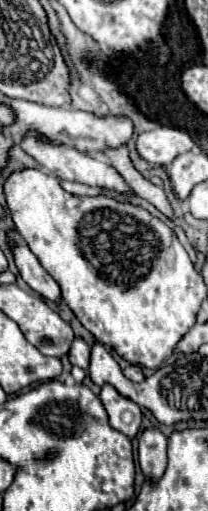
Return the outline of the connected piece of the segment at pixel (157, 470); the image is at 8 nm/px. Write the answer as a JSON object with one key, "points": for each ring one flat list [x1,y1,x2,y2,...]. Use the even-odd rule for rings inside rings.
{"points":[[149,427,139,437,139,463,149,479,159,479,167,467,167,437,157,429]]}

